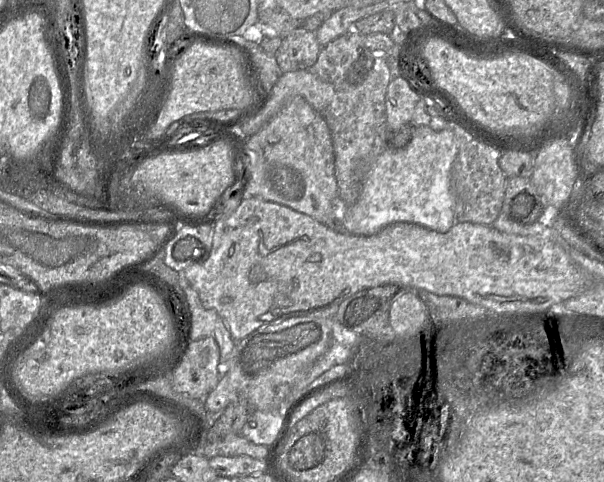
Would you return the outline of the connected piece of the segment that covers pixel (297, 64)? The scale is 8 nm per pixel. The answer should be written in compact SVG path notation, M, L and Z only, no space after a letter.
M296 29L282 38L275 58L283 73L303 70L314 65L321 48L315 31Z

